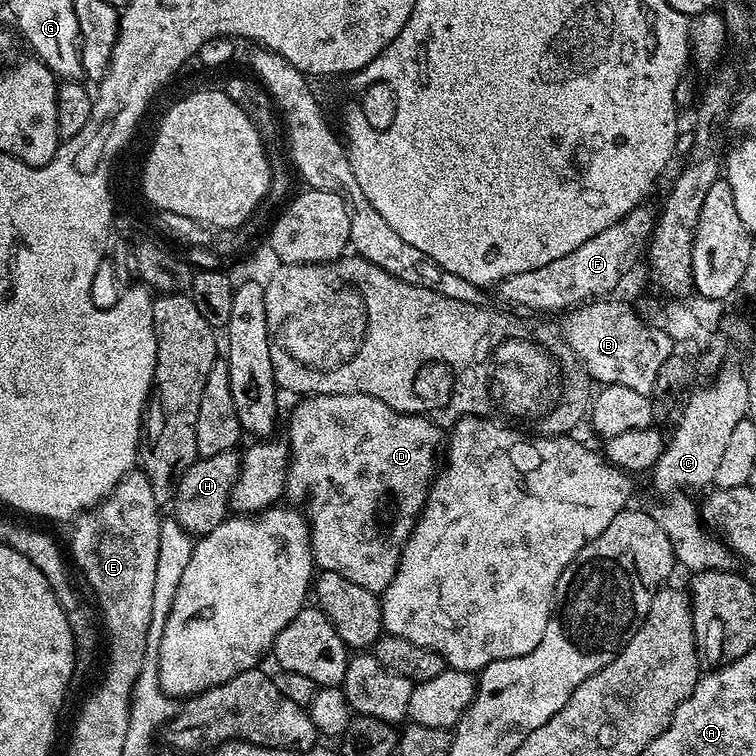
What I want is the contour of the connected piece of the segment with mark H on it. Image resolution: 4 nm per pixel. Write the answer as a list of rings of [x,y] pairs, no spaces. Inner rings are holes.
[[[239,451],[223,452],[213,456],[200,456],[186,470],[186,474],[180,476],[180,482],[176,486],[174,505],[176,512],[174,519],[183,526],[194,538],[210,534],[214,526],[218,526],[223,520],[228,519],[230,509],[230,494],[234,490],[234,482],[238,482],[240,473]]]

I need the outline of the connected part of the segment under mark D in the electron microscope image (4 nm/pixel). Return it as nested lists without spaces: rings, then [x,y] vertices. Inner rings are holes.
[[[330,394],[329,396],[305,395],[304,400],[292,412],[288,420],[288,436],[286,443],[290,453],[288,470],[290,473],[291,491],[296,491],[300,496],[308,496],[308,508],[306,507],[306,519],[308,521],[308,536],[312,540],[312,562],[320,572],[333,572],[342,574],[342,578],[350,578],[350,582],[362,586],[362,590],[370,590],[377,594],[383,594],[386,586],[396,577],[400,550],[410,538],[414,530],[420,511],[428,501],[428,492],[432,488],[432,482],[436,479],[438,460],[436,464],[436,451],[441,451],[441,429],[433,424],[427,416],[417,416],[410,412],[396,412],[386,402],[378,398],[370,398],[366,394]]]

